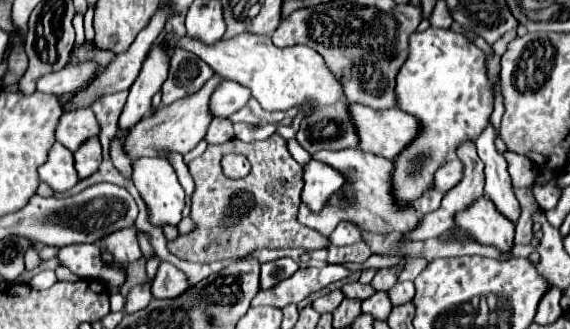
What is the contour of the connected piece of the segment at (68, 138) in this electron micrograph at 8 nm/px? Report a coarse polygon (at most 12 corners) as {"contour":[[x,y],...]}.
{"contour":[[90,108],[64,112],[56,140],[70,152],[100,136]]}

